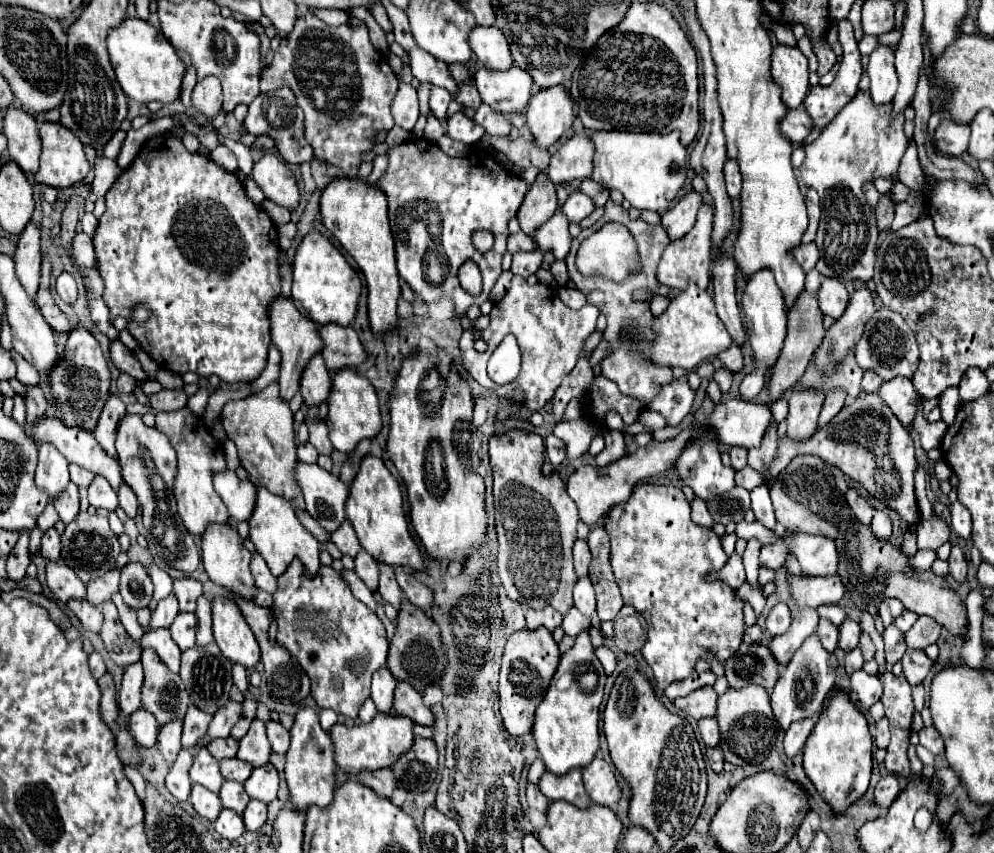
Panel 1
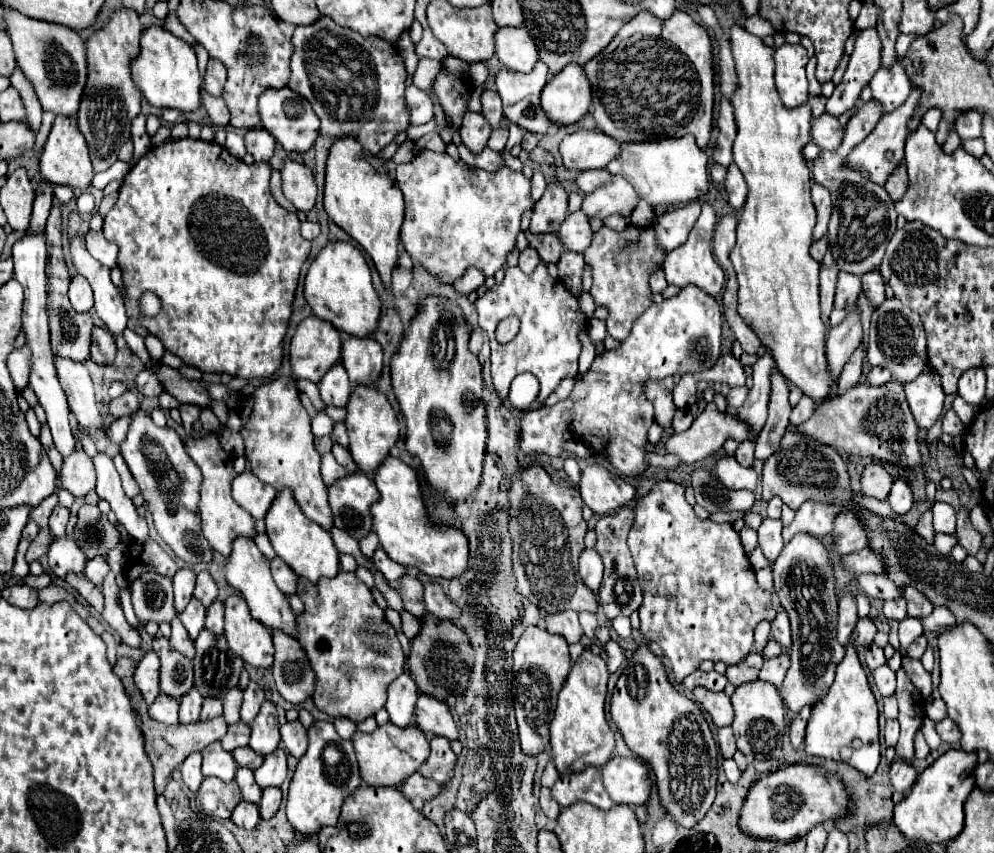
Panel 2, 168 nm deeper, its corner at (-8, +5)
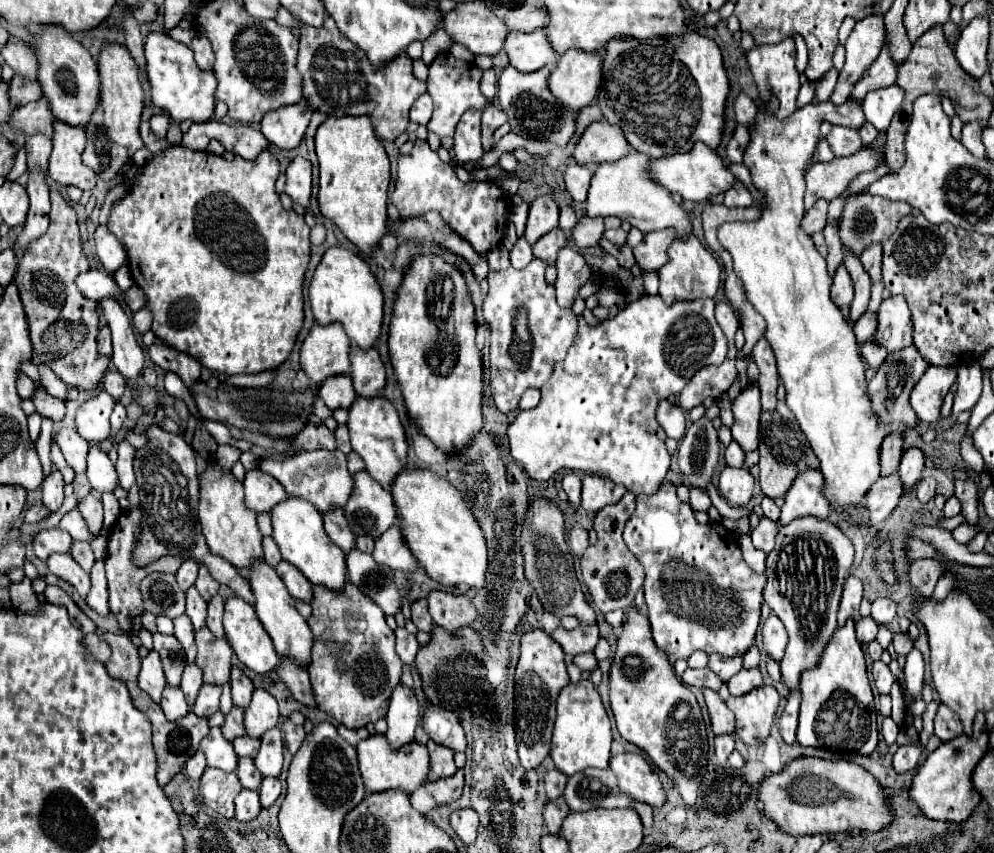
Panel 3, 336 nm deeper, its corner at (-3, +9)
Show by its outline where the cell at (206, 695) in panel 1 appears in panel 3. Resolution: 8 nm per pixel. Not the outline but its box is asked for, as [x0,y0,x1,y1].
[196,626,232,686]

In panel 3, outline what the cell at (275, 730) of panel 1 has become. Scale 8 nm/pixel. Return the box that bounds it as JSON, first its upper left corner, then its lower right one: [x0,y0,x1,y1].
[280,720,306,754]

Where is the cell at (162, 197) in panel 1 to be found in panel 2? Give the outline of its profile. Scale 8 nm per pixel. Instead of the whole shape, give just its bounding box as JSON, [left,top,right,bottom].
[103,138,311,378]

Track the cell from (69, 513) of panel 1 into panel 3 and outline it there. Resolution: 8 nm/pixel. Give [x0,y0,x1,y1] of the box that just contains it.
[54,428,88,474]

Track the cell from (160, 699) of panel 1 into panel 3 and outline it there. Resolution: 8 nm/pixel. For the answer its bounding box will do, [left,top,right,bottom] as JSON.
[154,632,186,686]

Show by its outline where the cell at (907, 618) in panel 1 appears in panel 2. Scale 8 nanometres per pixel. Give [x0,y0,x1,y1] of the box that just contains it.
[905,586,933,618]

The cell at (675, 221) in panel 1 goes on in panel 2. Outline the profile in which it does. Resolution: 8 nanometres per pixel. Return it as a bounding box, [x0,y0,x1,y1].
[653,202,701,252]

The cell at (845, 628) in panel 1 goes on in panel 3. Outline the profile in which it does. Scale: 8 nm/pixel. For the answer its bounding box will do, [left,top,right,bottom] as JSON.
[856,616,878,644]

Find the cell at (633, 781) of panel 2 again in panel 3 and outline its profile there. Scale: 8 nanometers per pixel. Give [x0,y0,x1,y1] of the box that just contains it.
[608,752,666,806]

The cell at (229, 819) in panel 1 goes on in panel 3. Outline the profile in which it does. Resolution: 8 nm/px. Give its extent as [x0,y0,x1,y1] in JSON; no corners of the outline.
[236,790,262,822]

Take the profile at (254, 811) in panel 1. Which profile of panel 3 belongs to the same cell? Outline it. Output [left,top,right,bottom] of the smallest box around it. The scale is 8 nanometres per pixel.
[258,778,282,808]

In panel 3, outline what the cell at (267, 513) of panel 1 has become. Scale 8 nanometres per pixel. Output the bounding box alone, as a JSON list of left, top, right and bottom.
[270,496,346,590]

